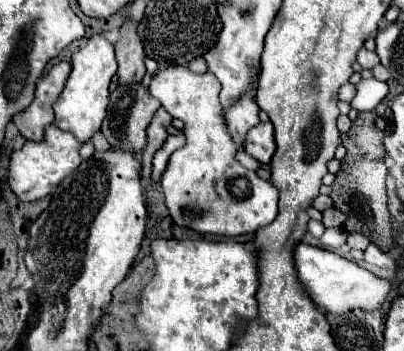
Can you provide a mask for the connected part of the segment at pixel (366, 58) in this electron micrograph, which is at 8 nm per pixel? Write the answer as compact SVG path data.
M363 47L363 49L359 49L359 53L357 53L357 63L359 63L363 69L373 69L373 67L379 63L379 57L377 57L377 53L367 51L367 49Z

